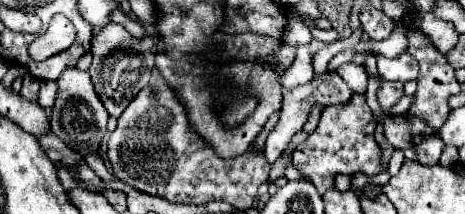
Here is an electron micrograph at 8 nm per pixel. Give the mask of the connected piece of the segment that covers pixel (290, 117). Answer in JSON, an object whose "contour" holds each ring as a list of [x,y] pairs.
{"contour":[[[325,73],[321,75],[319,79],[313,79],[305,85],[299,85],[299,87],[283,87],[283,109],[281,109],[281,117],[279,117],[279,123],[275,125],[275,129],[269,133],[267,141],[265,141],[265,157],[269,163],[273,163],[289,145],[291,137],[295,133],[301,131],[303,123],[307,121],[309,117],[309,109],[317,103],[321,105],[339,105],[339,103],[347,103],[351,99],[351,89],[347,87],[347,83],[337,75],[337,73]]]}

